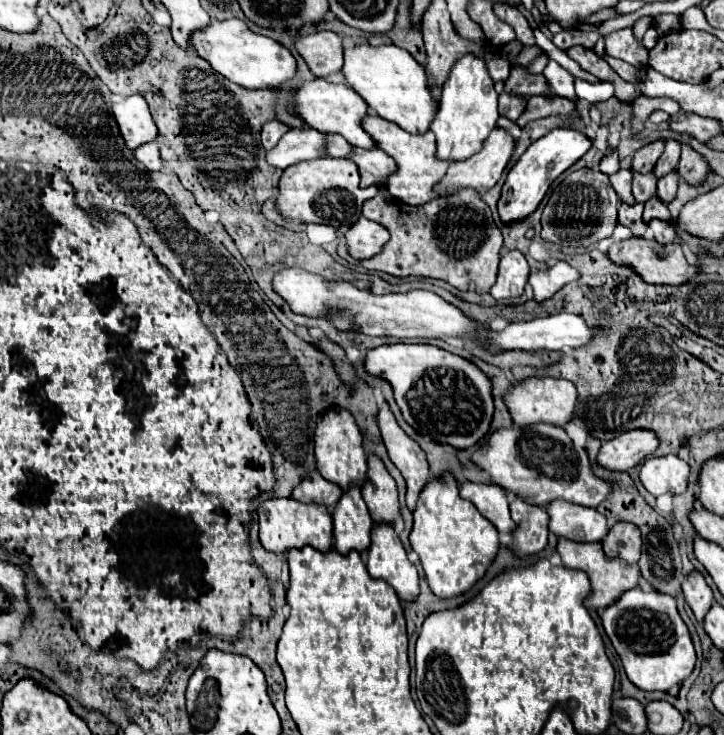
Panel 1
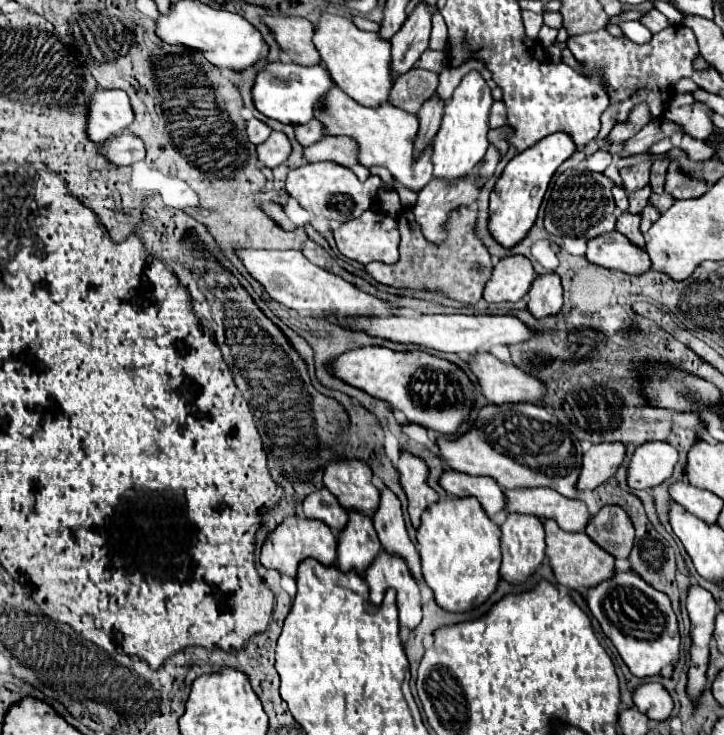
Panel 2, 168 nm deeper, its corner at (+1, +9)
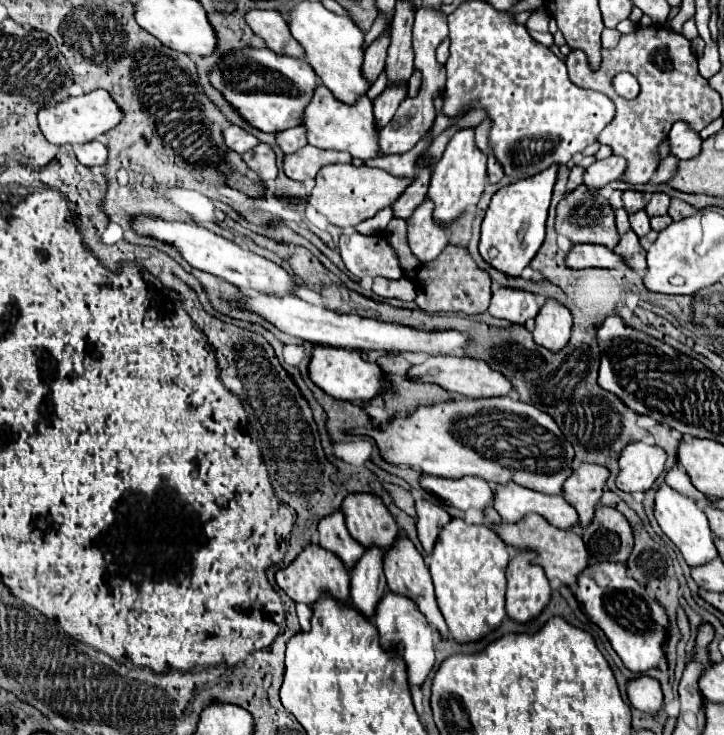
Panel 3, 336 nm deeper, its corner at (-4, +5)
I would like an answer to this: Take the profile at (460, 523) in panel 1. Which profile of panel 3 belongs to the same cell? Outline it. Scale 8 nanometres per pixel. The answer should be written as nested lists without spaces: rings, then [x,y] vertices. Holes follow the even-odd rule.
[[[451,518],[449,524],[443,526],[437,542],[433,546],[433,554],[429,556],[429,570],[435,584],[435,596],[439,608],[449,626],[449,634],[457,642],[471,642],[483,638],[487,632],[497,628],[501,620],[507,616],[505,612],[505,568],[507,568],[509,552],[505,542],[485,524],[467,524],[463,518]]]

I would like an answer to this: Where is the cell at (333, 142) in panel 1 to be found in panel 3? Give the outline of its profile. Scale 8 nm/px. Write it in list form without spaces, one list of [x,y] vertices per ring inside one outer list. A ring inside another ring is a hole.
[[[295,126],[277,134],[277,144],[283,148],[285,154],[295,152],[297,148],[307,144],[307,130],[303,126]]]

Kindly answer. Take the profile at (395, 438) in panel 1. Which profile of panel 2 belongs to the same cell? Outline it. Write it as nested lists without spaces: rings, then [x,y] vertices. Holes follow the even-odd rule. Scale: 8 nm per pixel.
[[[402,452],[400,460],[398,460],[398,472],[402,474],[400,484],[408,496],[408,514],[410,514],[412,526],[418,528],[422,512],[430,504],[438,502],[438,494],[426,484],[428,466],[420,458],[416,458],[408,452]]]

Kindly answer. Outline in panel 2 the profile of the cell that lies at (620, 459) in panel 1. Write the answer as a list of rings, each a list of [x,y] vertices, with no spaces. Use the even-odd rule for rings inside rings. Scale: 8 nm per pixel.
[[[620,442],[594,444],[584,454],[582,470],[576,482],[578,492],[596,490],[602,482],[606,482],[610,476],[616,474],[622,460],[624,460],[624,446],[620,446]]]

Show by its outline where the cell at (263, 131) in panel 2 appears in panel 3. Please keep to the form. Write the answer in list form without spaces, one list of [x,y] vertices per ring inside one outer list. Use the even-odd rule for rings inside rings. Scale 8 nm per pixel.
[[[229,126],[229,128],[225,128],[225,142],[227,142],[227,146],[231,146],[233,150],[237,150],[237,152],[243,154],[243,152],[251,150],[253,146],[257,146],[259,144],[259,138],[255,138],[245,128]]]

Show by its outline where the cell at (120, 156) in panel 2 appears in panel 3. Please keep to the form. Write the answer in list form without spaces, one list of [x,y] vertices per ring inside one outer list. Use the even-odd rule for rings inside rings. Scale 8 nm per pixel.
[[[95,140],[95,142],[89,142],[89,144],[81,146],[81,148],[77,146],[75,154],[77,154],[79,162],[85,164],[85,166],[101,166],[101,164],[105,164],[105,158],[107,158],[109,152],[105,150],[103,142]]]

